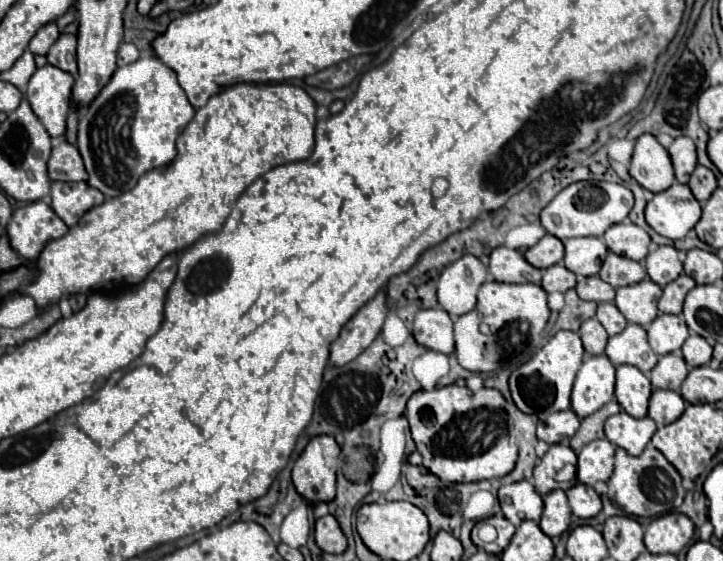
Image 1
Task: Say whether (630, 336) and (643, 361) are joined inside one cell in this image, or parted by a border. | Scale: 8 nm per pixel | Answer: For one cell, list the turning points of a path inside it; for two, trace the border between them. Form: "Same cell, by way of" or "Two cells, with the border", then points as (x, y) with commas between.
Same cell, by way of (641, 348), (633, 357)

